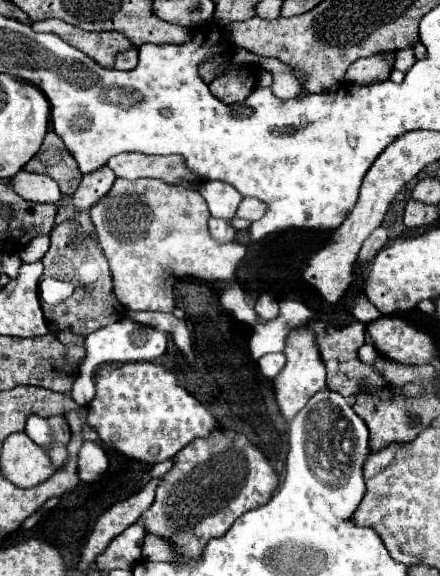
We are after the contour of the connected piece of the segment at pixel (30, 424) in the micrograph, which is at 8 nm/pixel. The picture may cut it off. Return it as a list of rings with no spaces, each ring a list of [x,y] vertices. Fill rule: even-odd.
[[[31,415],[27,417],[27,423],[25,423],[25,433],[37,443],[37,445],[49,445],[51,443],[51,429],[47,425],[47,421],[39,415]]]

